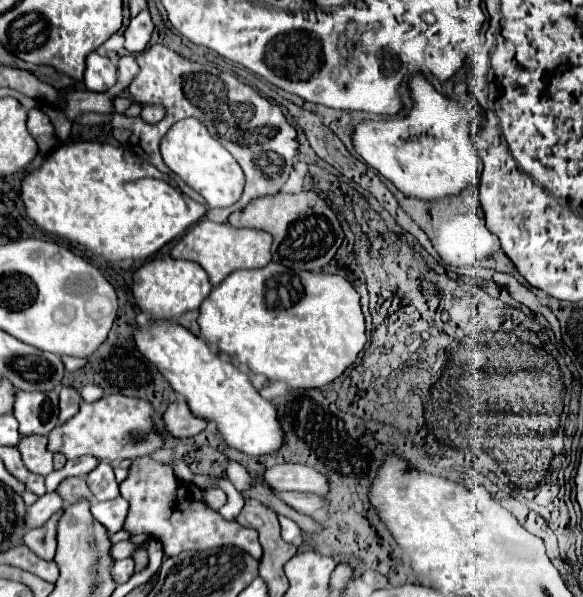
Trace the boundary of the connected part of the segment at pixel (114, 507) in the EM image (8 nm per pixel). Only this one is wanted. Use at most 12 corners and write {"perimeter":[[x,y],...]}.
{"perimeter":[[125,498],[95,502],[91,514],[113,534],[123,530]]}

